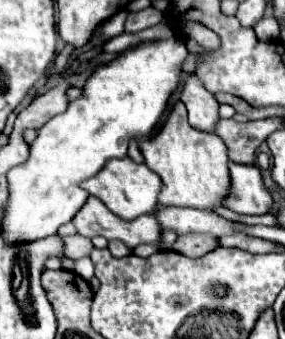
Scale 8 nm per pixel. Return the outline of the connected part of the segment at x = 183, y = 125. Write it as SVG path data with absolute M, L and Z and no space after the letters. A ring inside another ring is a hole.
M181 102L173 104L165 124L155 136L139 140L139 150L145 156L145 164L161 178L159 206L189 206L201 210L221 206L229 188L227 148L215 132L191 128Z

